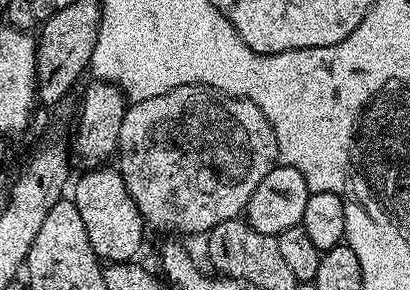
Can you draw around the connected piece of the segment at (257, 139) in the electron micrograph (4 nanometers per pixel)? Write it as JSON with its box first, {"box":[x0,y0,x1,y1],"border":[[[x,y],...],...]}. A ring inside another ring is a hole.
{"box":[116,84,279,234],"border":[[[202,84],[175,86],[175,90],[167,90],[167,94],[155,94],[155,98],[130,103],[126,107],[125,117],[119,126],[116,155],[121,156],[119,171],[123,182],[131,198],[135,198],[135,206],[139,206],[141,217],[145,219],[150,229],[169,227],[174,228],[177,232],[201,232],[200,234],[208,234],[218,222],[238,219],[248,209],[251,194],[255,194],[259,182],[267,178],[267,174],[279,160],[271,122],[263,118],[263,110],[259,110],[259,106],[255,106],[250,100],[245,100],[241,96],[228,96],[225,92],[217,92],[214,88],[208,88]]]}

